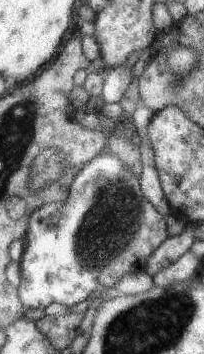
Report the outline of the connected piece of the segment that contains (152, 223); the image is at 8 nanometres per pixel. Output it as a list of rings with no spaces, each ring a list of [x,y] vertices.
[[[104,151],[99,153],[96,157],[93,157],[83,169],[75,175],[73,179],[70,195],[65,203],[51,203],[43,205],[40,209],[37,209],[31,216],[28,224],[28,231],[25,235],[25,242],[23,243],[22,255],[19,257],[21,265],[21,285],[18,287],[19,298],[23,303],[23,306],[32,309],[43,309],[52,303],[59,303],[67,306],[68,309],[77,309],[80,307],[92,304],[95,300],[96,294],[105,287],[115,288],[115,285],[119,283],[119,280],[124,275],[137,274],[138,272],[144,271],[147,267],[147,259],[155,252],[155,249],[159,248],[159,245],[163,244],[169,238],[167,231],[166,218],[153,207],[149,201],[146,200],[143,191],[140,188],[140,179],[137,178],[131,169],[127,168],[127,165],[123,164],[123,161],[111,153]]]

